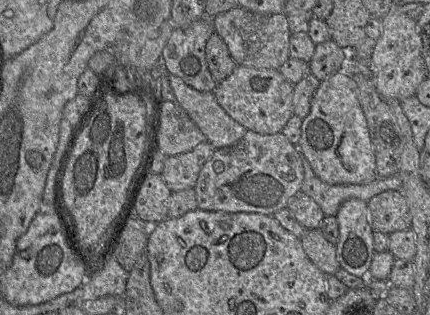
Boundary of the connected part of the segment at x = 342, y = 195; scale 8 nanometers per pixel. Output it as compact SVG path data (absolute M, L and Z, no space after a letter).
M299 143L294 146L304 167L301 191L319 205L325 216L336 216L340 205L348 199L360 199L368 202L381 192L400 190L402 186L401 176L398 173L389 178L377 178L369 183L359 185L325 183L315 175Z

